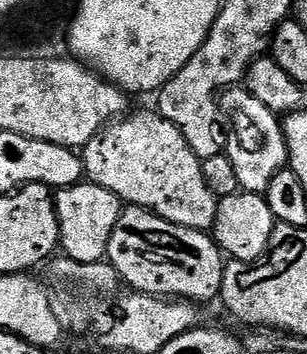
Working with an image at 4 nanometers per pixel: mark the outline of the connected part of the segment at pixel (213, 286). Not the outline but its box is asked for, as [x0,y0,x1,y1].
[106,206,226,306]

